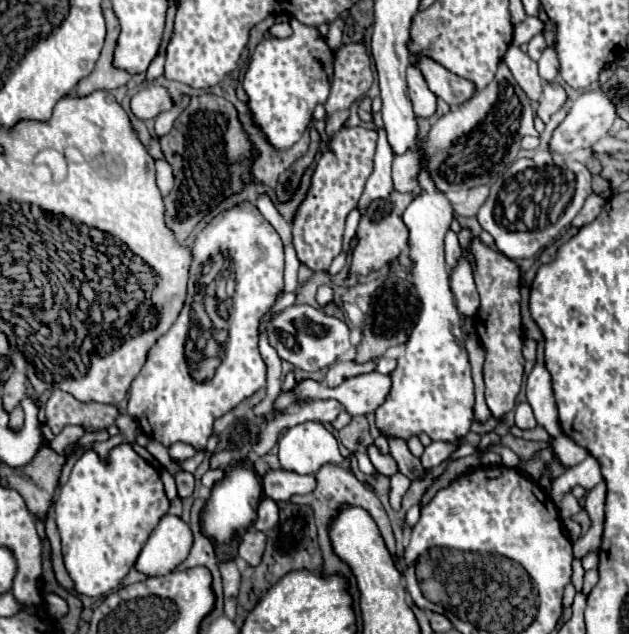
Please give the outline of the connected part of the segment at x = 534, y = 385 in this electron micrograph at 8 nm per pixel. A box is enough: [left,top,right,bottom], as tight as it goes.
[526,365,562,438]

